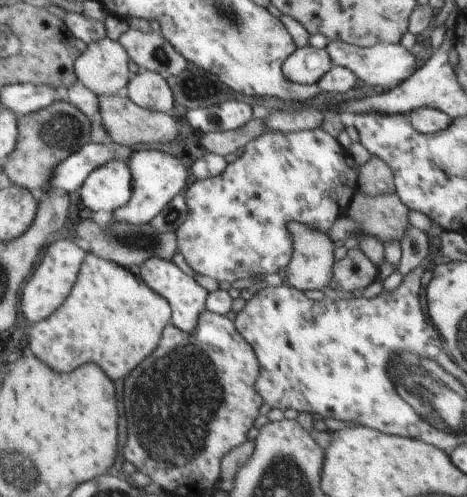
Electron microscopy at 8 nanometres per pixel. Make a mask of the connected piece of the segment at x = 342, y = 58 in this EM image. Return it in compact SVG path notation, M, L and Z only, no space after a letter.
M341 40L328 41L325 46L330 60L334 65L349 68L357 78L361 78L370 86L382 86L382 88L395 87L398 81L401 83L407 79L413 72L415 67L415 57L408 49L398 43L397 45L378 43L371 47L358 47Z

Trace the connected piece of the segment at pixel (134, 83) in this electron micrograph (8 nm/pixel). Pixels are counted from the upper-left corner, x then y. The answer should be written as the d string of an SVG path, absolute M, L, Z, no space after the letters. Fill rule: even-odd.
M139 70L127 84L125 92L140 108L175 114L173 92L167 79L157 72Z

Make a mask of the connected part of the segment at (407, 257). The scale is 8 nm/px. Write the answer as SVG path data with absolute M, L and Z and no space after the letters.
M408 225L401 238L401 259L397 269L402 276L420 266L430 254L427 234L421 229Z

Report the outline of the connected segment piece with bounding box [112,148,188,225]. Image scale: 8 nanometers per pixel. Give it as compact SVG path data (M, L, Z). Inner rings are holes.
M147 148L136 151L127 162L132 173L132 194L130 200L113 212L114 221L131 225L148 224L188 184L188 174L180 159L169 153Z

